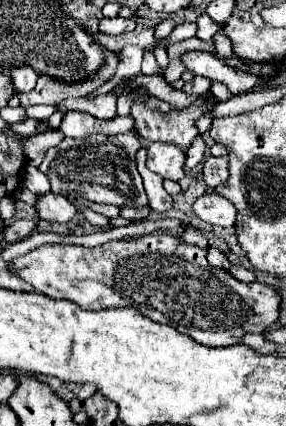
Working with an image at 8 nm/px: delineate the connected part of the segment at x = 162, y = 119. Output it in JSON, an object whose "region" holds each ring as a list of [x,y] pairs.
{"region":[[[150,94],[146,96],[136,96],[134,102],[132,102],[132,108],[130,108],[130,116],[134,118],[134,126],[132,126],[132,132],[136,132],[140,138],[144,140],[150,140],[150,142],[174,142],[180,150],[188,150],[190,142],[200,134],[196,130],[196,120],[200,116],[204,116],[206,112],[210,112],[218,100],[212,100],[212,102],[206,102],[206,94],[200,94],[188,108],[184,110],[170,110],[170,112],[158,112],[158,110],[150,110],[144,106],[144,102],[150,98]]]}

